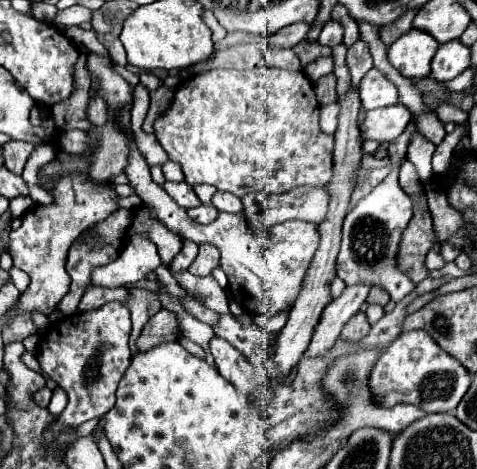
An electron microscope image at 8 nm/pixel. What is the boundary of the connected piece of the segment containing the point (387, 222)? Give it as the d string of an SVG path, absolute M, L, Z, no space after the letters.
M398 167L392 169L392 177L386 177L378 187L372 189L352 213L346 215L342 227L342 245L336 257L336 275L346 285L378 285L382 287L394 303L402 301L408 293L414 291L414 283L406 273L398 269L398 245L402 239L402 231L410 223L414 211L412 201L398 187Z

